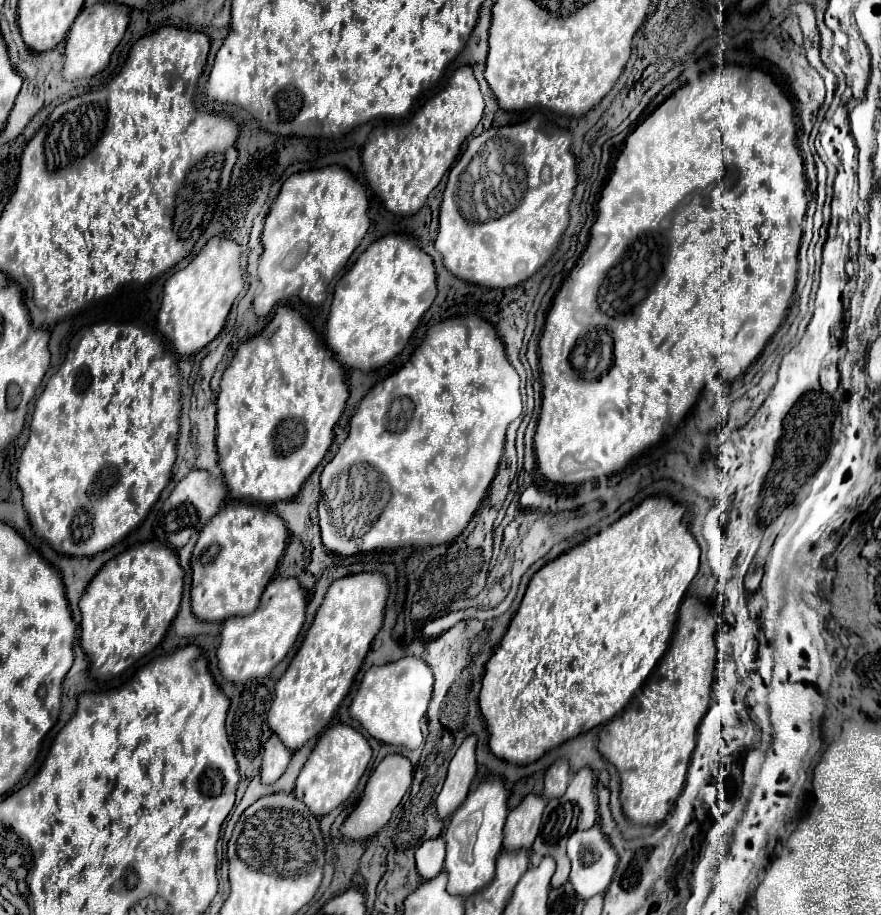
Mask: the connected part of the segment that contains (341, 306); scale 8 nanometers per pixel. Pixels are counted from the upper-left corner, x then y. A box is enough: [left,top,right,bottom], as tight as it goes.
[327,237,437,371]

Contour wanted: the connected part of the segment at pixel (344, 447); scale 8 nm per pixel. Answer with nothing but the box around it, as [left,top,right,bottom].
[319,315,523,555]

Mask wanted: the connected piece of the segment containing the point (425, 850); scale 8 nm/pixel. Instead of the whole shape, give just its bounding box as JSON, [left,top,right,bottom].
[415,837,445,879]

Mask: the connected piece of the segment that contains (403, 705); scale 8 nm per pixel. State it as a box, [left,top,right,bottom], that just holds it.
[349,657,433,749]

